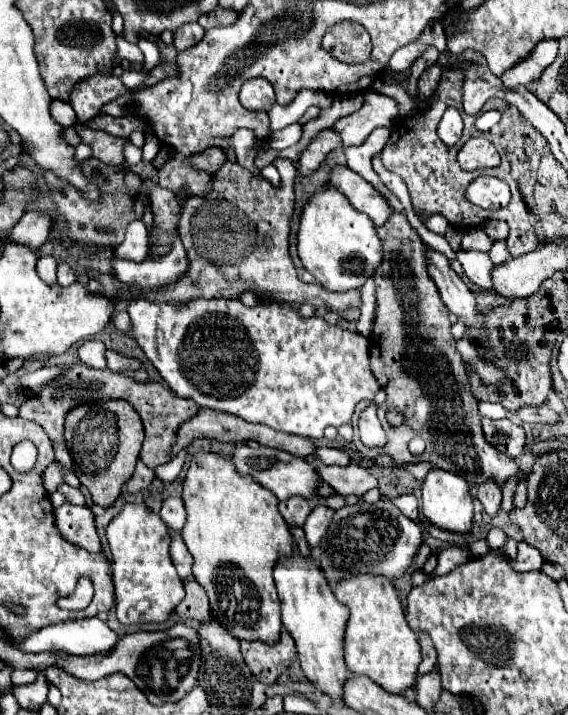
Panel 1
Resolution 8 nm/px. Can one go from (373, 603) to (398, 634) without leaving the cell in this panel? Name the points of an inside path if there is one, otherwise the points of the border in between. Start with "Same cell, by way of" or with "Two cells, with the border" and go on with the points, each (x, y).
Same cell, by way of (385, 617)

